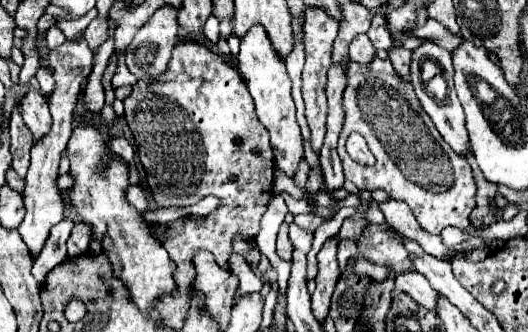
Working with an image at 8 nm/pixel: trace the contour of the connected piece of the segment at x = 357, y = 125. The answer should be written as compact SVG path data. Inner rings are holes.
M375 58L367 68L361 68L359 64L351 62L349 70L347 70L347 88L343 94L343 104L345 104L345 124L343 124L343 132L339 136L339 156L345 168L345 178L351 180L359 190L385 190L391 198L395 200L403 200L409 204L409 208L413 210L415 218L419 220L421 228L431 232L431 234L441 234L443 228L447 226L455 226L455 228L469 228L469 214L475 208L475 180L473 180L473 172L467 160L459 160L459 156L455 156L451 152L451 148L447 148L447 144L443 144L443 138L439 136L439 132L435 132L435 126L431 124L431 118L427 116L427 112L423 112L413 86L409 82L403 82L401 76L393 70L391 60L381 60ZM351 132L359 132L367 144L369 150L375 156L375 164L373 166L361 166L357 162L351 162L351 156L345 150L345 142L349 138Z

